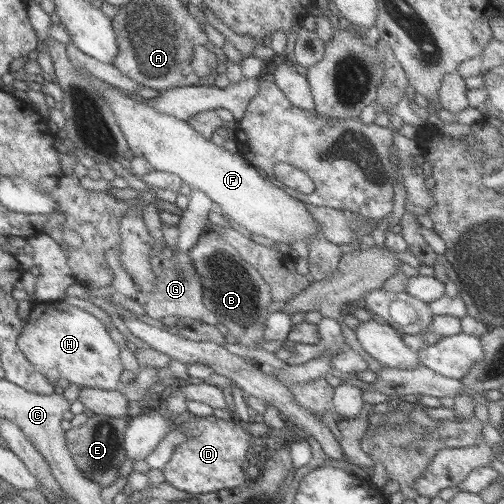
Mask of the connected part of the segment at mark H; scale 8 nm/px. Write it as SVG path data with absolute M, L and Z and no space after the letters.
M62 300L32 303L15 346L23 353L25 360L47 377L50 383L55 384L57 380L64 378L80 388L120 389L119 375L123 368L119 361L118 346L93 315Z

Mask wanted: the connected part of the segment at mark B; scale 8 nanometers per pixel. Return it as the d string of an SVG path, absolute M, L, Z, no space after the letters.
M201 231L195 245L189 250L189 261L202 285L202 303L227 329L227 338L240 347L259 348L257 342L263 333L272 296L270 288L261 280L255 268L241 259L231 246L227 246L213 232Z

